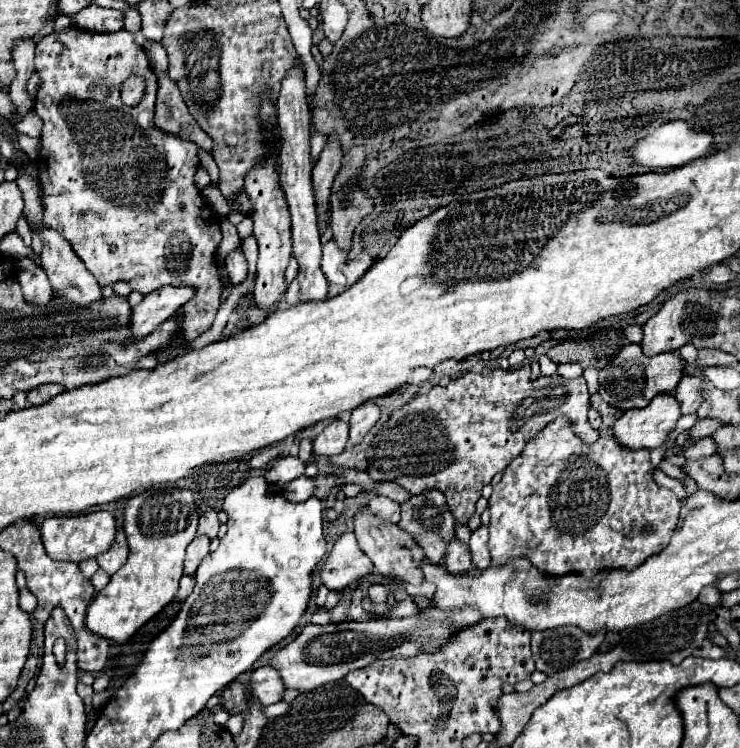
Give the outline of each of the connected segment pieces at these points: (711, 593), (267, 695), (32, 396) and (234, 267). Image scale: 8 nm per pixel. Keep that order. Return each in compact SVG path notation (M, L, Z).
M705 587L705 589L699 593L699 601L709 603L711 607L719 607L719 605L721 605L721 591L719 591L717 587Z
M265 665L251 673L249 693L253 699L259 699L261 705L271 705L271 703L281 701L283 691L285 691L285 687L273 667Z
M41 385L41 387L31 389L27 393L27 401L29 401L29 405L41 405L41 403L47 403L51 397L63 393L63 391L65 391L65 387L61 387L61 385Z
M241 249L233 251L233 253L227 257L225 267L227 267L227 275L229 275L231 285L241 285L241 283L247 279L247 275L249 275L249 271L247 271L247 261L245 261Z

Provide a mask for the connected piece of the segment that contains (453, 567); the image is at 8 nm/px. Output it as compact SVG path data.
M453 537L445 551L445 565L449 571L455 571L455 573L469 571L471 569L471 553L469 553L467 543Z

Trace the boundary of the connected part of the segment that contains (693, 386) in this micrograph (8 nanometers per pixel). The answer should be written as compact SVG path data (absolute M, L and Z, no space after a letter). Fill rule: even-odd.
M683 375L683 379L679 381L677 389L675 389L675 397L681 403L681 411L683 415L687 413L695 413L701 403L703 403L703 387L707 387L707 381L699 375Z

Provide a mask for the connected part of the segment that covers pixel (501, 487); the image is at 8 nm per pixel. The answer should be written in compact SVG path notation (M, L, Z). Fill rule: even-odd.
M561 415L547 423L505 469L503 479L493 487L489 509L489 551L493 563L501 565L511 557L527 557L537 569L549 575L579 571L589 577L607 567L633 569L647 557L659 553L677 527L681 501L673 491L653 481L649 451L627 451L619 447L615 437L599 437L599 441L587 445L573 433L569 419Z

